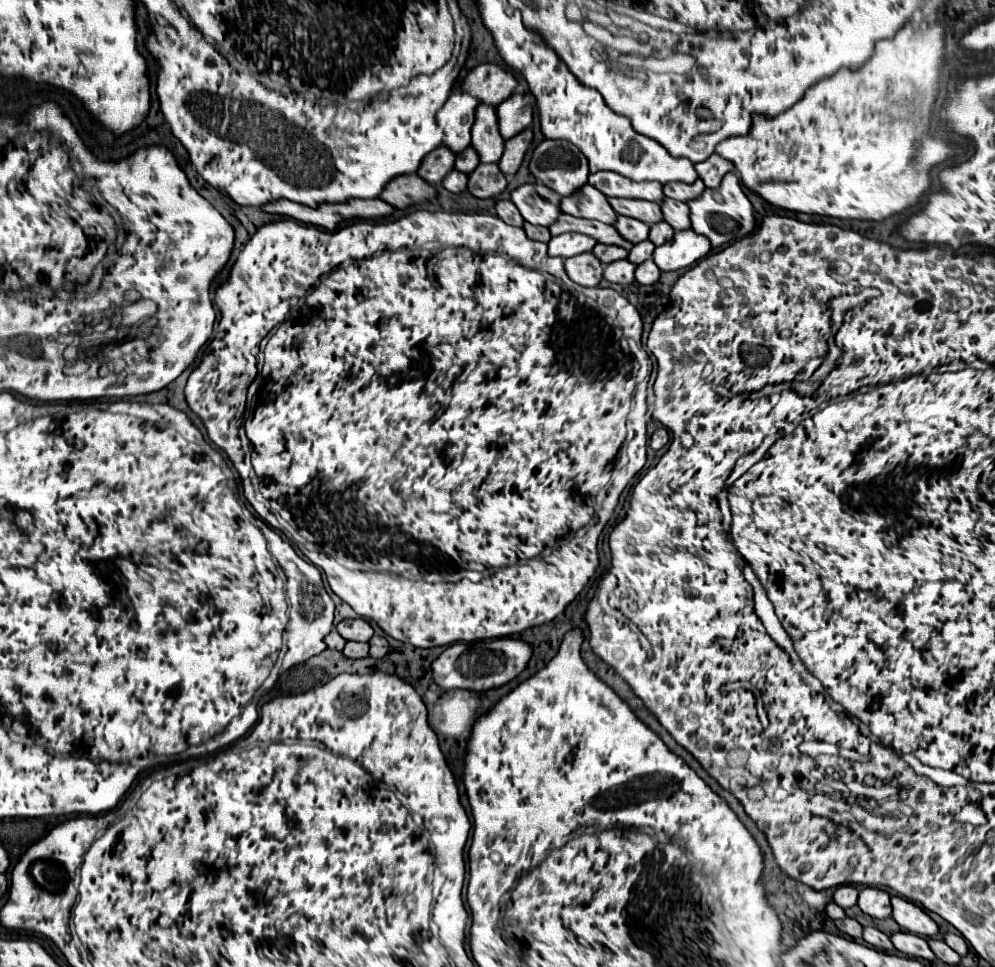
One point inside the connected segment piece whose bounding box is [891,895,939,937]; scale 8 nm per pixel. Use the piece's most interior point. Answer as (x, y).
(911, 917)

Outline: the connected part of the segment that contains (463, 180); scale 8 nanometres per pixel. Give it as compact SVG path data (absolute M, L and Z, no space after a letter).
M451 171L451 175L445 177L443 185L445 185L445 189L449 189L451 193L463 193L463 191L467 191L467 179L469 179L467 173Z

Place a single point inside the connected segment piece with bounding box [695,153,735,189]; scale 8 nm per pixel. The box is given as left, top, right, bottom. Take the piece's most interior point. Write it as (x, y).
(712, 171)

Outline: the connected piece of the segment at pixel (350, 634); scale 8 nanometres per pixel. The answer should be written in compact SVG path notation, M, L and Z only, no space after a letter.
M347 619L337 625L339 635L343 635L347 641L363 641L367 643L373 637L373 627L365 619Z

